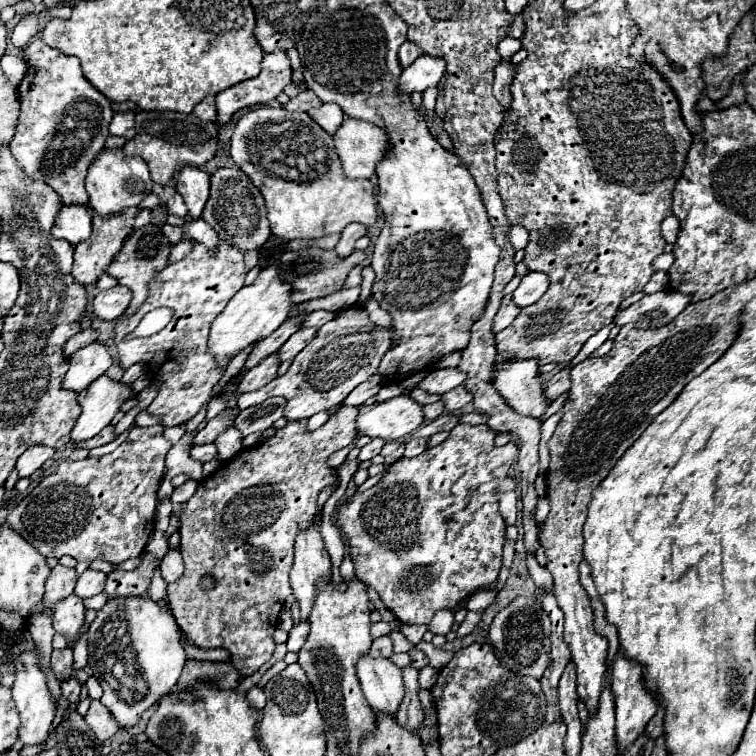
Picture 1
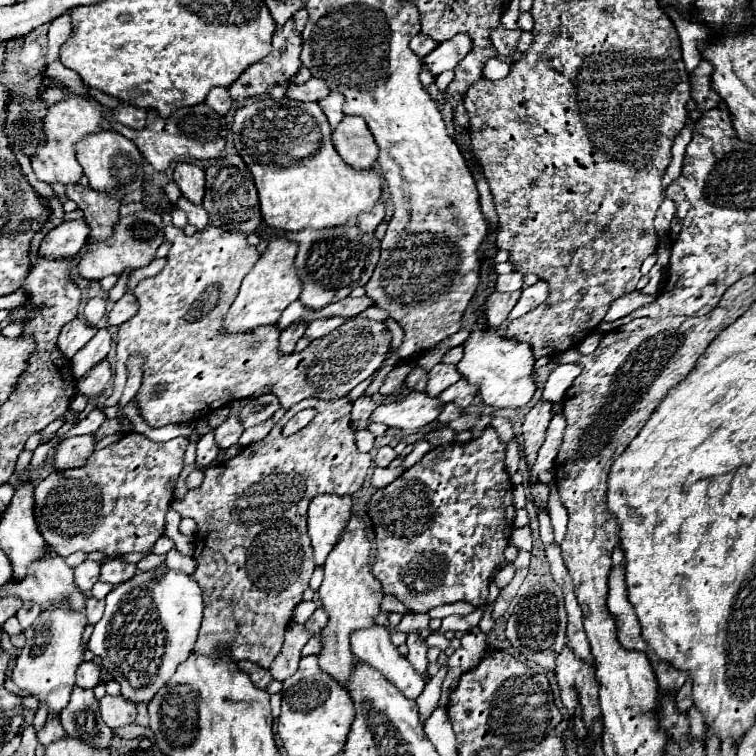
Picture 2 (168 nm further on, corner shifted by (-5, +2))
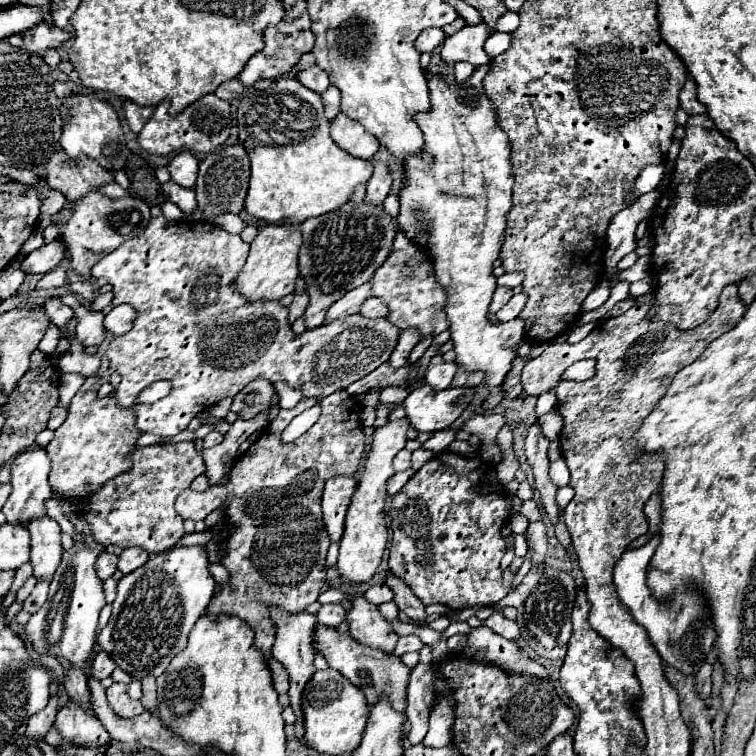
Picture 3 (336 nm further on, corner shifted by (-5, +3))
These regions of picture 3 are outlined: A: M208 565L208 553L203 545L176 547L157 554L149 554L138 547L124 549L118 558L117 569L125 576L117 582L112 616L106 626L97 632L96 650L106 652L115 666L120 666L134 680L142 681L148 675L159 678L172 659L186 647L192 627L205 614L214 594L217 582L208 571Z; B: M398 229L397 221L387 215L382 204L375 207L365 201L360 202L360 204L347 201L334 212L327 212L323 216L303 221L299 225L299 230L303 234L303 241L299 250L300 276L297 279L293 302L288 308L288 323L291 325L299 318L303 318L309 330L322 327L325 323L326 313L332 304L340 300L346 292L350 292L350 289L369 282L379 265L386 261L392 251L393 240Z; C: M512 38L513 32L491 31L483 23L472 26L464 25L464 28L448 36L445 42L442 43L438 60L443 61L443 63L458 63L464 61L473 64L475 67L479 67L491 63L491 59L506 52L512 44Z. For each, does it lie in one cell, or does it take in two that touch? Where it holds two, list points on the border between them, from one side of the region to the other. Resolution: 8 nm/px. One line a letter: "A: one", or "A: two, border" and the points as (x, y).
A: two, border (150, 554), (140, 567), (125, 575)
B: two, border (300, 275), (308, 294), (308, 303), (303, 312), (303, 317)
C: two, border (493, 31), (484, 42), (484, 51), (491, 58)

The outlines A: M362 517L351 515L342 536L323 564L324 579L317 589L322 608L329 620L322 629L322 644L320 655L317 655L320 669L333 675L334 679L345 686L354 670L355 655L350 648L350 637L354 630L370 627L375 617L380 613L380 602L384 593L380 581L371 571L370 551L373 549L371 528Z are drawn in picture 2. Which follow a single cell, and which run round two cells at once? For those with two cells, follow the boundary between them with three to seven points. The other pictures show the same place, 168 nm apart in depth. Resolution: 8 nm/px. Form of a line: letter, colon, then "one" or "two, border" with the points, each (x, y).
A: one

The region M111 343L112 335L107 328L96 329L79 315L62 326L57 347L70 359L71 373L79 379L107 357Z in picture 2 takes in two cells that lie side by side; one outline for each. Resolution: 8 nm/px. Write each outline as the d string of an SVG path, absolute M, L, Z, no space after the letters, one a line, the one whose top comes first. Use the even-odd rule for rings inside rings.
M82 315L74 317L60 329L57 347L64 357L71 359L94 337L96 331L97 329L87 323Z
M107 328L97 329L94 337L71 357L71 373L79 379L98 362L105 359L110 351L112 335Z

